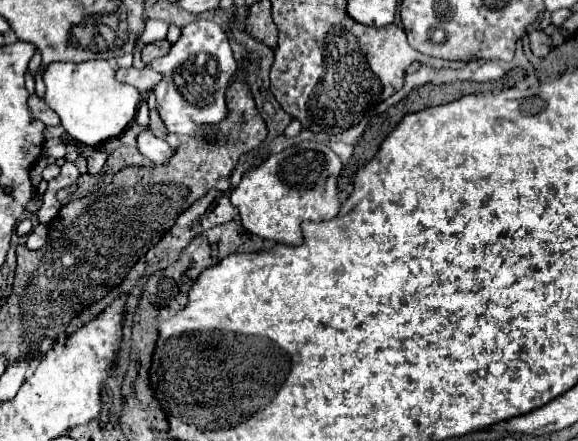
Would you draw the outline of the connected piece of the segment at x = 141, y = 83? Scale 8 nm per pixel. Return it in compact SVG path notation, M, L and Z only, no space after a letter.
M145 66L143 70L137 70L137 68L117 68L117 74L115 78L119 82L125 82L125 84L131 84L135 86L139 92L149 92L155 88L155 84L161 80L159 72L151 70L149 66Z

